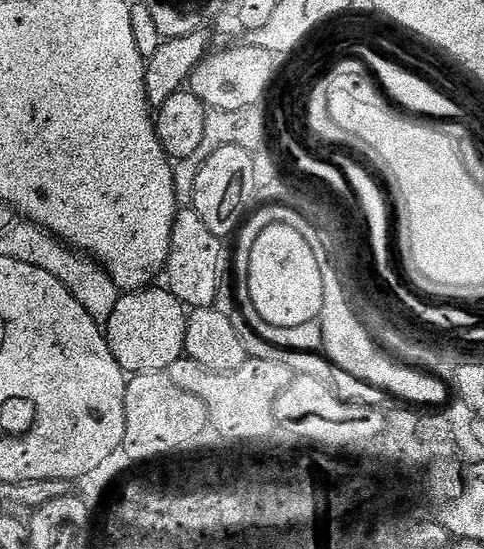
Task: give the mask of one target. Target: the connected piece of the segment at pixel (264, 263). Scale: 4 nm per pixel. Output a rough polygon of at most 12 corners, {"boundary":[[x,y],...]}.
{"boundary":[[286,224],[252,245],[248,285],[264,321],[315,322],[324,281]]}

